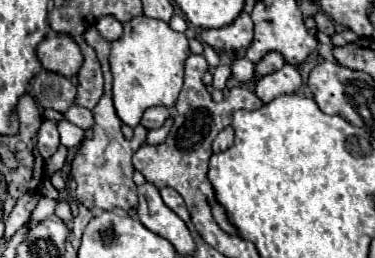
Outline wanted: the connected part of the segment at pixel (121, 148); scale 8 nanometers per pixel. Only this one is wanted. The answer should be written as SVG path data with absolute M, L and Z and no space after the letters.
M95 26L87 28L85 32L85 42L89 46L95 48L97 58L101 62L103 68L103 76L105 76L105 92L103 98L99 100L99 104L93 108L93 138L91 140L83 140L73 162L71 162L71 174L77 182L77 200L85 206L85 208L99 208L99 210L133 210L137 206L137 186L133 182L133 164L131 164L131 156L137 152L137 148L145 142L147 130L143 126L135 128L135 134L131 140L127 140L121 132L121 120L113 108L113 94L111 94L111 70L109 70L109 48L111 44L97 32Z

